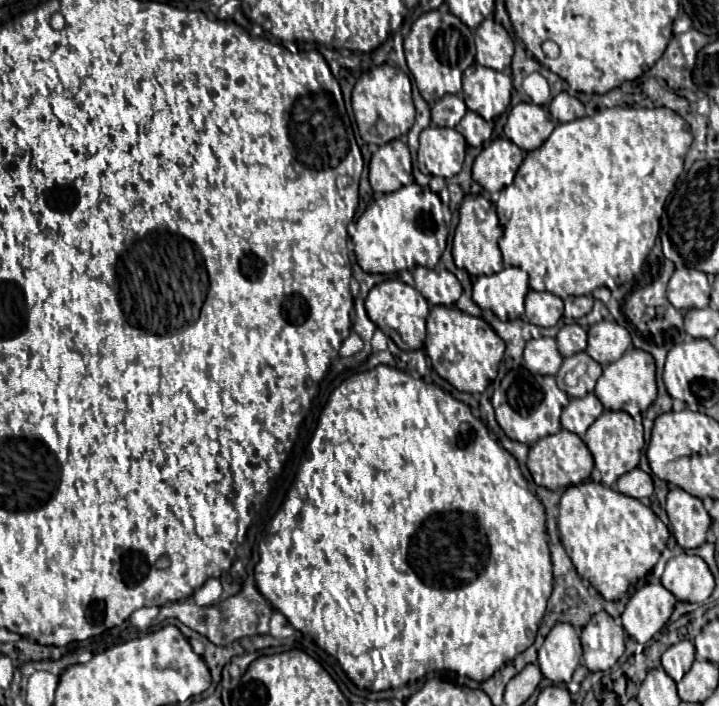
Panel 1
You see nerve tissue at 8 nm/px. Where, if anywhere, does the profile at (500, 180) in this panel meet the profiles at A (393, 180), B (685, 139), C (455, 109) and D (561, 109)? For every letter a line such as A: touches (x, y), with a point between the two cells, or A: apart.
A: apart
B: touches (515, 173)
C: apart
D: apart

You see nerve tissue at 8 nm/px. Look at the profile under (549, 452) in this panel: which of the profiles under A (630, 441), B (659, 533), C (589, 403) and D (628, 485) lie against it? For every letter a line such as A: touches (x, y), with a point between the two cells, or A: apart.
A: touches (590, 452)
B: touches (577, 484)
C: touches (573, 432)
D: apart

